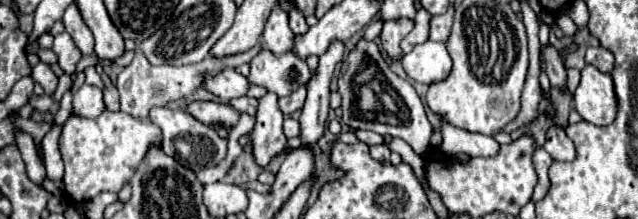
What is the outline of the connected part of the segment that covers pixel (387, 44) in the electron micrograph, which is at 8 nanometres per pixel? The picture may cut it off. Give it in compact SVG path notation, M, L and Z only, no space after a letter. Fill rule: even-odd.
M414 19L384 21L382 31L380 31L380 41L382 41L382 47L386 49L386 53L388 53L392 59L400 59L400 57L402 57L400 41L412 31L412 27L414 27Z

